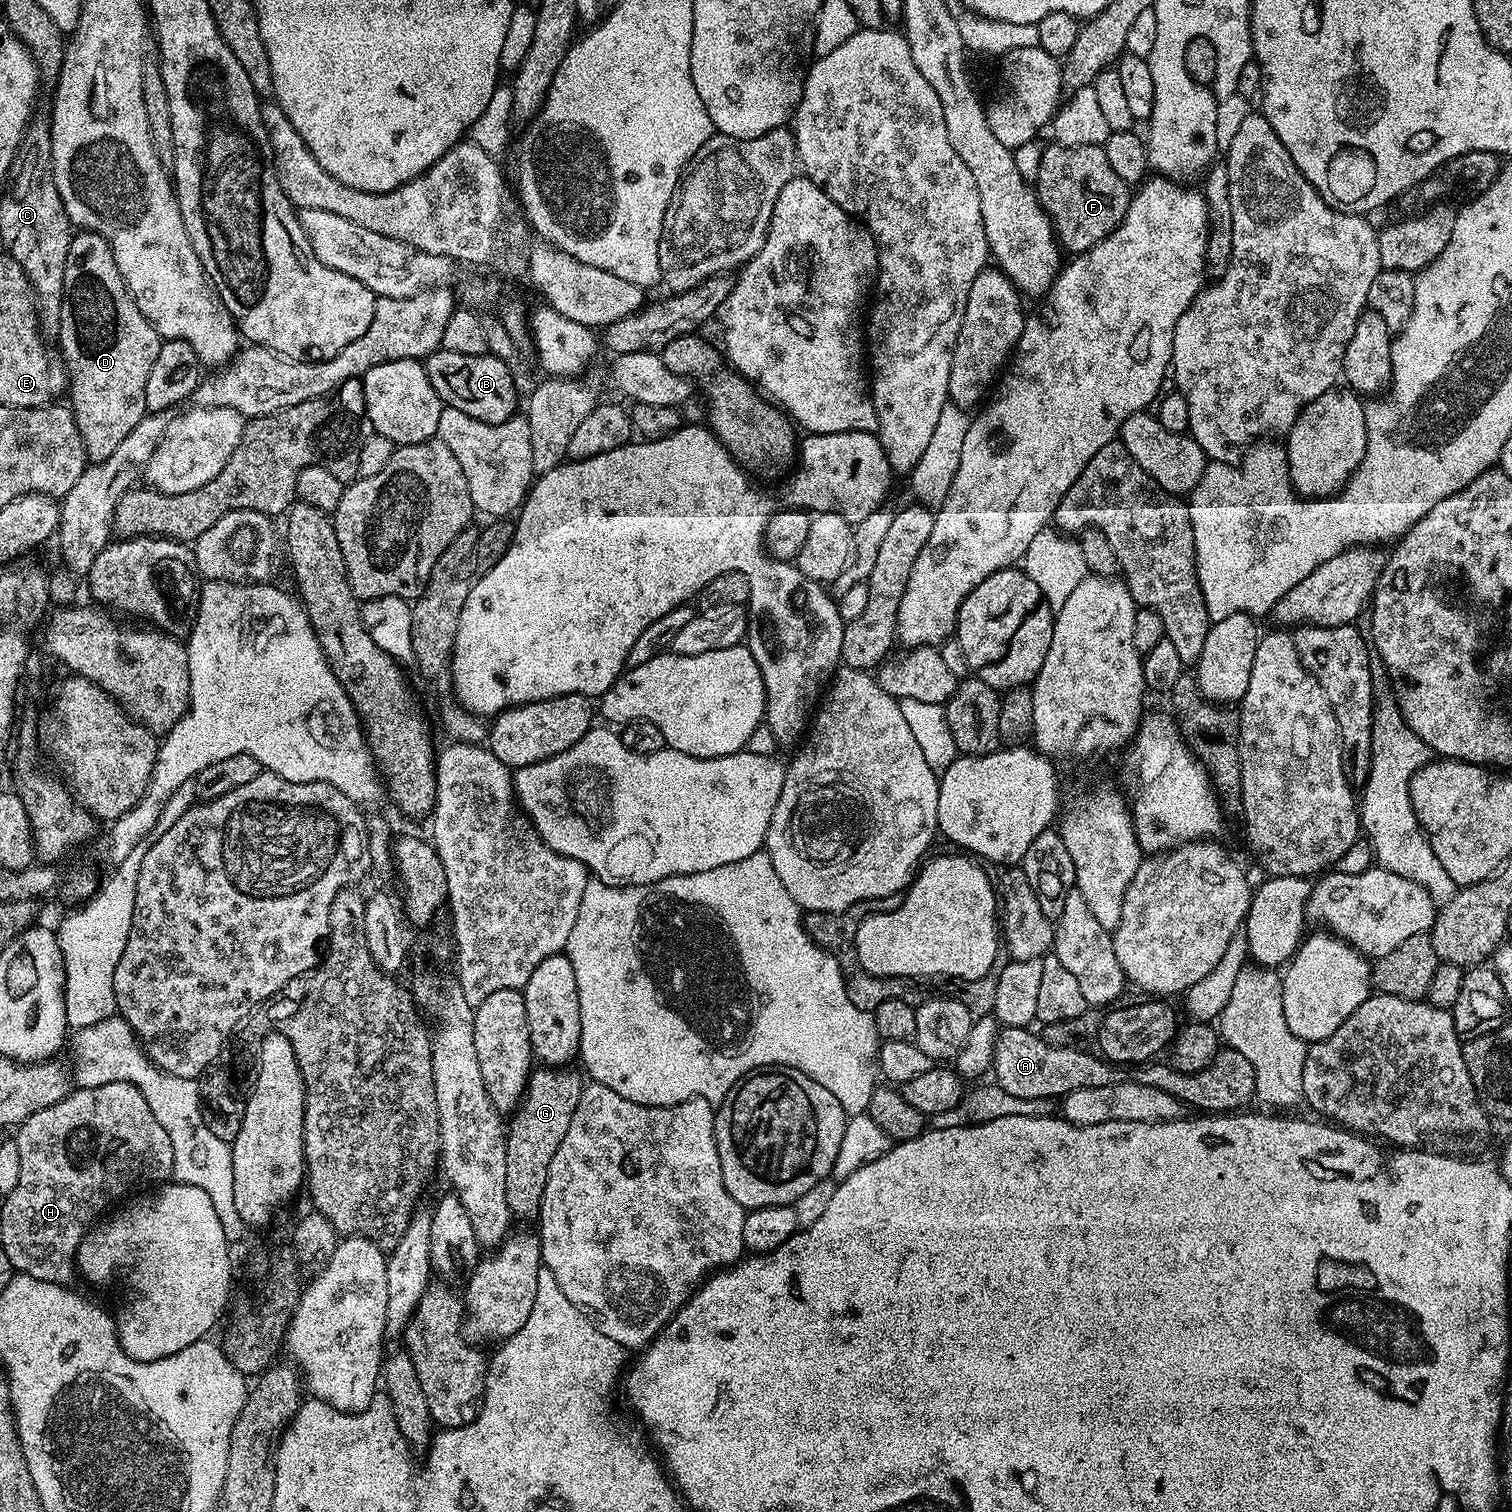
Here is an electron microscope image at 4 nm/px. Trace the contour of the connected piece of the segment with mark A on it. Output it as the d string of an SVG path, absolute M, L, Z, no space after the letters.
M1001 1027L1000 1037L994 1046L991 1075L1002 1090L1006 1090L1007 1093L1017 1098L1044 1099L1063 1098L1067 1092L1082 1090L1086 1086L1114 1086L1126 1079L1123 1067L1117 1066L1099 1055L1096 1056L1091 1056L1084 1048L1051 1048L1042 1037L1028 1028Z

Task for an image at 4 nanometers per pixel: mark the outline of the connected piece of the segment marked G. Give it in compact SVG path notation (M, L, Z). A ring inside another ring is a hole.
M540 1066L529 1075L524 1096L516 1105L506 1124L506 1206L510 1206L517 1221L535 1221L540 1214L542 1194L546 1190L546 1174L550 1174L550 1162L562 1138L574 1110L578 1110L578 1098L585 1081L572 1066Z

